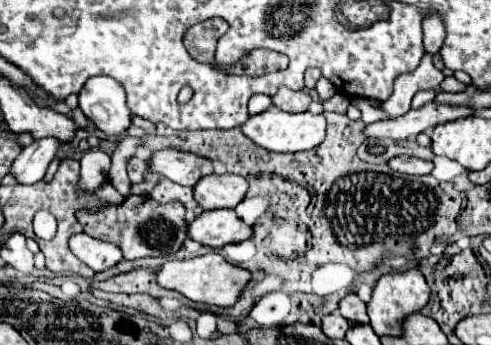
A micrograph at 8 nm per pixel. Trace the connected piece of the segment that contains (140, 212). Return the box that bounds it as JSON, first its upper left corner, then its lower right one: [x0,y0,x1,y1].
[79,196,187,260]

